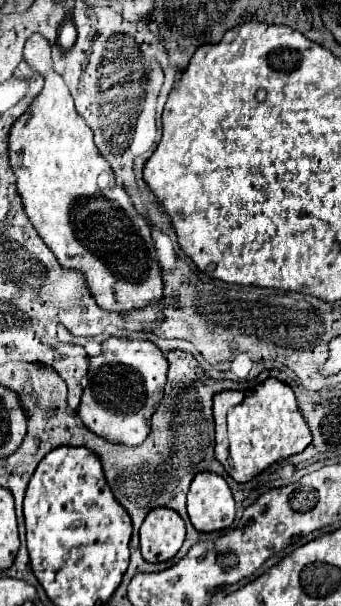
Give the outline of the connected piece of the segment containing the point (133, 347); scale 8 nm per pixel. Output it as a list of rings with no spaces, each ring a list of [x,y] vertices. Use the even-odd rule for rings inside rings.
[[[111,337],[103,343],[101,353],[89,359],[87,387],[83,389],[81,405],[77,409],[79,419],[87,429],[109,441],[139,445],[149,435],[151,415],[163,399],[165,379],[167,359],[155,343]]]

